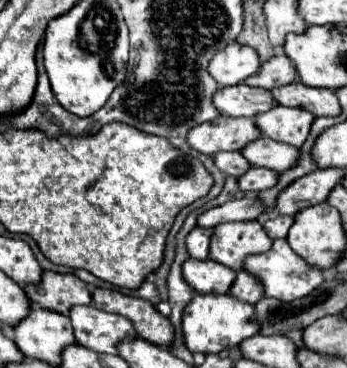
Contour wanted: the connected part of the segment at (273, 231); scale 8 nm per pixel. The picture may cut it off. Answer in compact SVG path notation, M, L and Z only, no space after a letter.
M278 215L278 217L274 217L274 219L268 219L268 221L264 223L264 229L266 229L266 233L268 233L270 239L284 239L284 237L288 235L288 229L290 229L292 221L294 221L292 217Z

